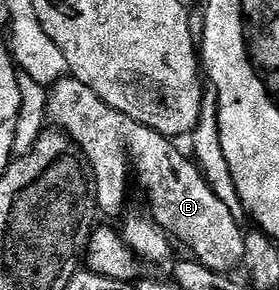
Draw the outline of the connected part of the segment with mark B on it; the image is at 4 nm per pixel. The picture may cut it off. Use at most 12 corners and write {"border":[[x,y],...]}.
{"border":[[66,75],[45,115],[81,148],[95,205],[134,177],[148,216],[211,271],[246,230],[192,156]]}

